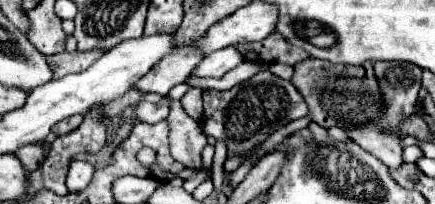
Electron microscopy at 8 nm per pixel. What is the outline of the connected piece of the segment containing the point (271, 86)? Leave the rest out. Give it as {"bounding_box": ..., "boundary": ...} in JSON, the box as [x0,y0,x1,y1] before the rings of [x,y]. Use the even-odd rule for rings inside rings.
{"bounding_box":[204,70,308,172],"boundary":[[[262,70],[260,74],[252,76],[250,80],[234,86],[232,90],[218,92],[218,90],[204,90],[204,132],[214,136],[216,140],[224,140],[228,146],[228,160],[226,172],[232,172],[240,166],[240,160],[234,152],[250,150],[252,146],[264,142],[272,136],[278,128],[286,126],[290,120],[302,118],[308,114],[308,106],[300,92],[282,78],[276,78],[272,72]]]}

